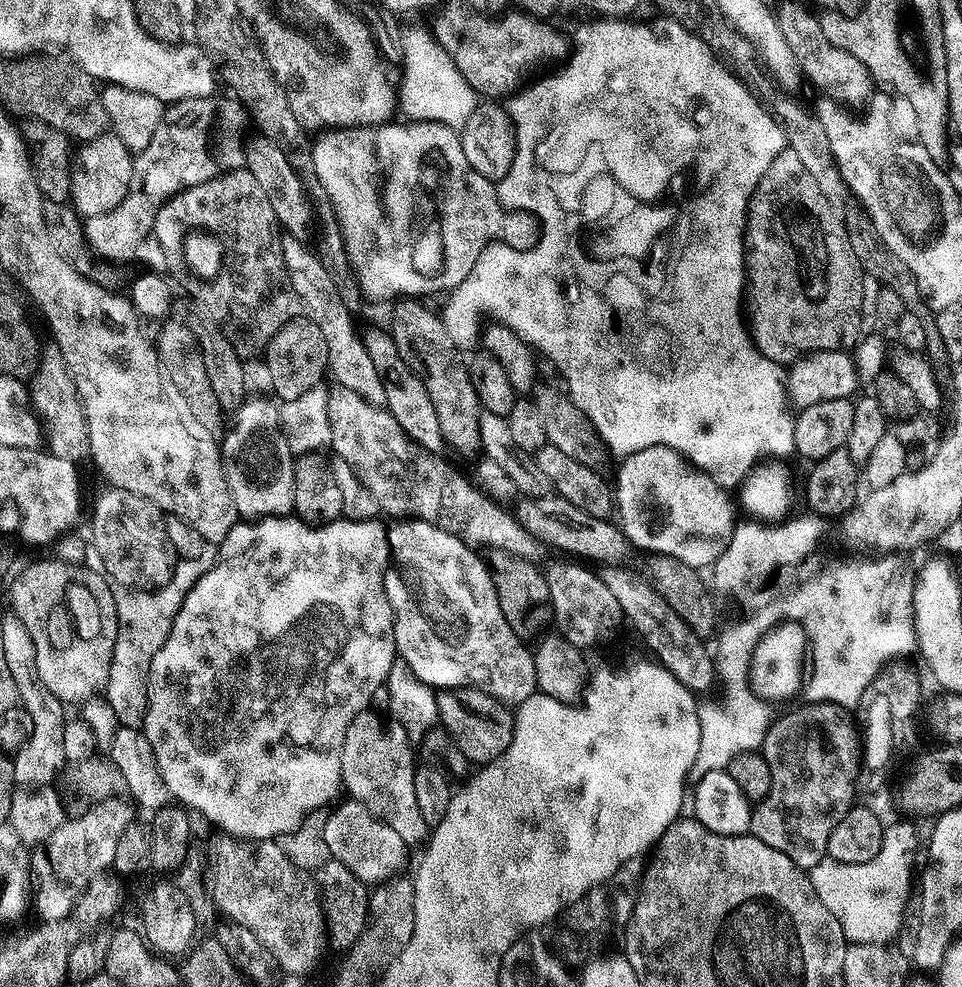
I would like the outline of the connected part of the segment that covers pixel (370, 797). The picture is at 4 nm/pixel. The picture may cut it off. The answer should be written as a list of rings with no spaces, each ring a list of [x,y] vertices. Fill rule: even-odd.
[[[375,710],[359,712],[346,726],[346,739],[342,742],[342,766],[340,779],[342,788],[351,799],[357,800],[366,810],[370,810],[390,830],[398,833],[405,845],[419,845],[430,835],[428,823],[418,811],[418,801],[414,795],[414,774],[418,767],[418,756],[414,751],[414,741],[397,720],[379,716]]]

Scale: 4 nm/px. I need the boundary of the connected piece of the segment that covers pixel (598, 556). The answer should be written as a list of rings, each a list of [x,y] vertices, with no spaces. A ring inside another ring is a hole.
[[[555,494],[517,499],[514,504],[514,515],[517,523],[535,540],[539,540],[541,545],[548,547],[549,544],[560,551],[557,553],[567,554],[584,562],[597,560],[600,566],[616,566],[621,563],[624,551],[630,548],[628,538],[611,519],[593,518],[583,510],[578,510],[578,506],[566,502],[566,498]]]

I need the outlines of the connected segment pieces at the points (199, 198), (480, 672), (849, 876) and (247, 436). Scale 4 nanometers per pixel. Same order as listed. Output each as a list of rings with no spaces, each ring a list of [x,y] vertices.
[[[244,166],[225,171],[213,178],[213,180],[207,180],[198,186],[183,188],[176,195],[169,197],[156,211],[154,240],[157,240],[164,247],[164,260],[168,263],[169,272],[167,272],[167,275],[173,281],[176,279],[197,300],[195,303],[216,323],[220,328],[220,333],[228,339],[230,346],[240,355],[241,361],[244,362],[249,362],[248,360],[254,359],[255,356],[256,359],[263,357],[264,353],[268,351],[268,343],[274,338],[274,334],[278,334],[278,330],[282,330],[282,326],[286,326],[286,322],[293,320],[298,312],[296,293],[292,290],[292,284],[288,280],[288,269],[284,266],[284,249],[281,241],[276,241],[276,232],[278,233],[278,225],[274,211],[270,208],[270,201],[266,198],[265,191],[254,180],[254,175],[248,172]]]
[[[400,518],[387,525],[388,550],[390,563],[384,572],[384,589],[386,598],[390,602],[392,621],[394,622],[394,642],[396,643],[396,654],[404,664],[410,668],[412,673],[418,677],[423,684],[428,684],[433,690],[445,688],[477,688],[494,698],[498,698],[503,704],[515,706],[521,704],[526,698],[530,698],[538,690],[536,687],[536,675],[534,674],[534,660],[532,652],[525,641],[514,630],[510,630],[510,622],[506,622],[502,615],[502,606],[498,606],[498,594],[494,594],[494,582],[488,572],[488,565],[484,563],[479,555],[475,556],[469,545],[462,543],[454,534],[442,530],[425,520],[414,520],[411,518]]]
[[[891,824],[884,830],[882,850],[870,858],[865,864],[840,864],[836,860],[825,858],[810,870],[814,890],[818,890],[818,898],[826,902],[826,910],[838,918],[844,931],[844,937],[853,944],[891,945],[891,940],[900,932],[904,924],[904,911],[908,908],[908,895],[914,892],[914,876],[912,867],[916,864],[916,828],[912,824]]]
[[[245,399],[236,409],[236,421],[233,424],[231,421],[230,427],[223,433],[220,444],[220,461],[224,467],[226,486],[234,498],[237,513],[244,518],[288,516],[294,509],[294,455],[283,432],[280,409],[271,399],[269,400]]]

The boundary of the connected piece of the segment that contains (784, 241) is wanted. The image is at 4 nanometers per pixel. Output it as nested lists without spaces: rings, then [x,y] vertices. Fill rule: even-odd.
[[[784,147],[782,154],[778,154],[778,158],[770,162],[770,166],[766,166],[766,174],[762,174],[748,203],[748,223],[744,226],[744,275],[746,277],[746,323],[750,329],[752,341],[756,343],[756,349],[762,354],[771,356],[780,362],[785,362],[784,360],[792,362],[813,352],[848,350],[860,340],[862,336],[860,307],[864,304],[866,273],[860,267],[858,258],[850,246],[850,238],[846,234],[844,221],[841,220],[840,214],[834,210],[834,206],[830,206],[830,202],[826,202],[822,190],[818,190],[814,177],[807,172],[804,163],[798,159],[798,154],[794,154],[794,150],[787,147]]]

